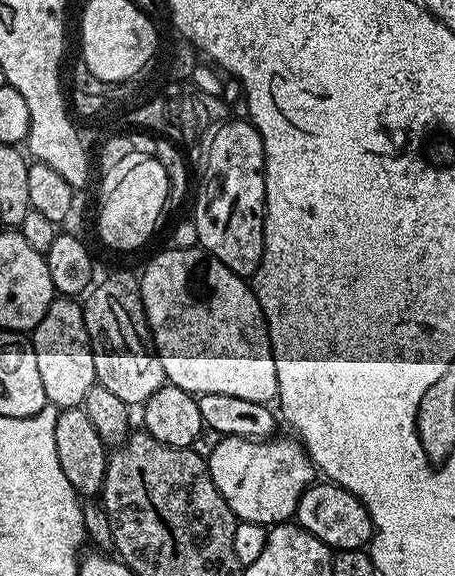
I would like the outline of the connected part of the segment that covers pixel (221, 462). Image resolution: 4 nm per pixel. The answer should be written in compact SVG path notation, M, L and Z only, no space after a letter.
M274 436L264 440L251 438L227 438L222 437L221 442L213 451L208 451L207 461L211 480L215 480L215 488L227 500L233 515L243 522L254 522L266 528L272 528L280 523L288 522L297 513L297 505L300 497L306 489L315 482L315 467L313 461L305 453L304 446L296 437L281 438Z

